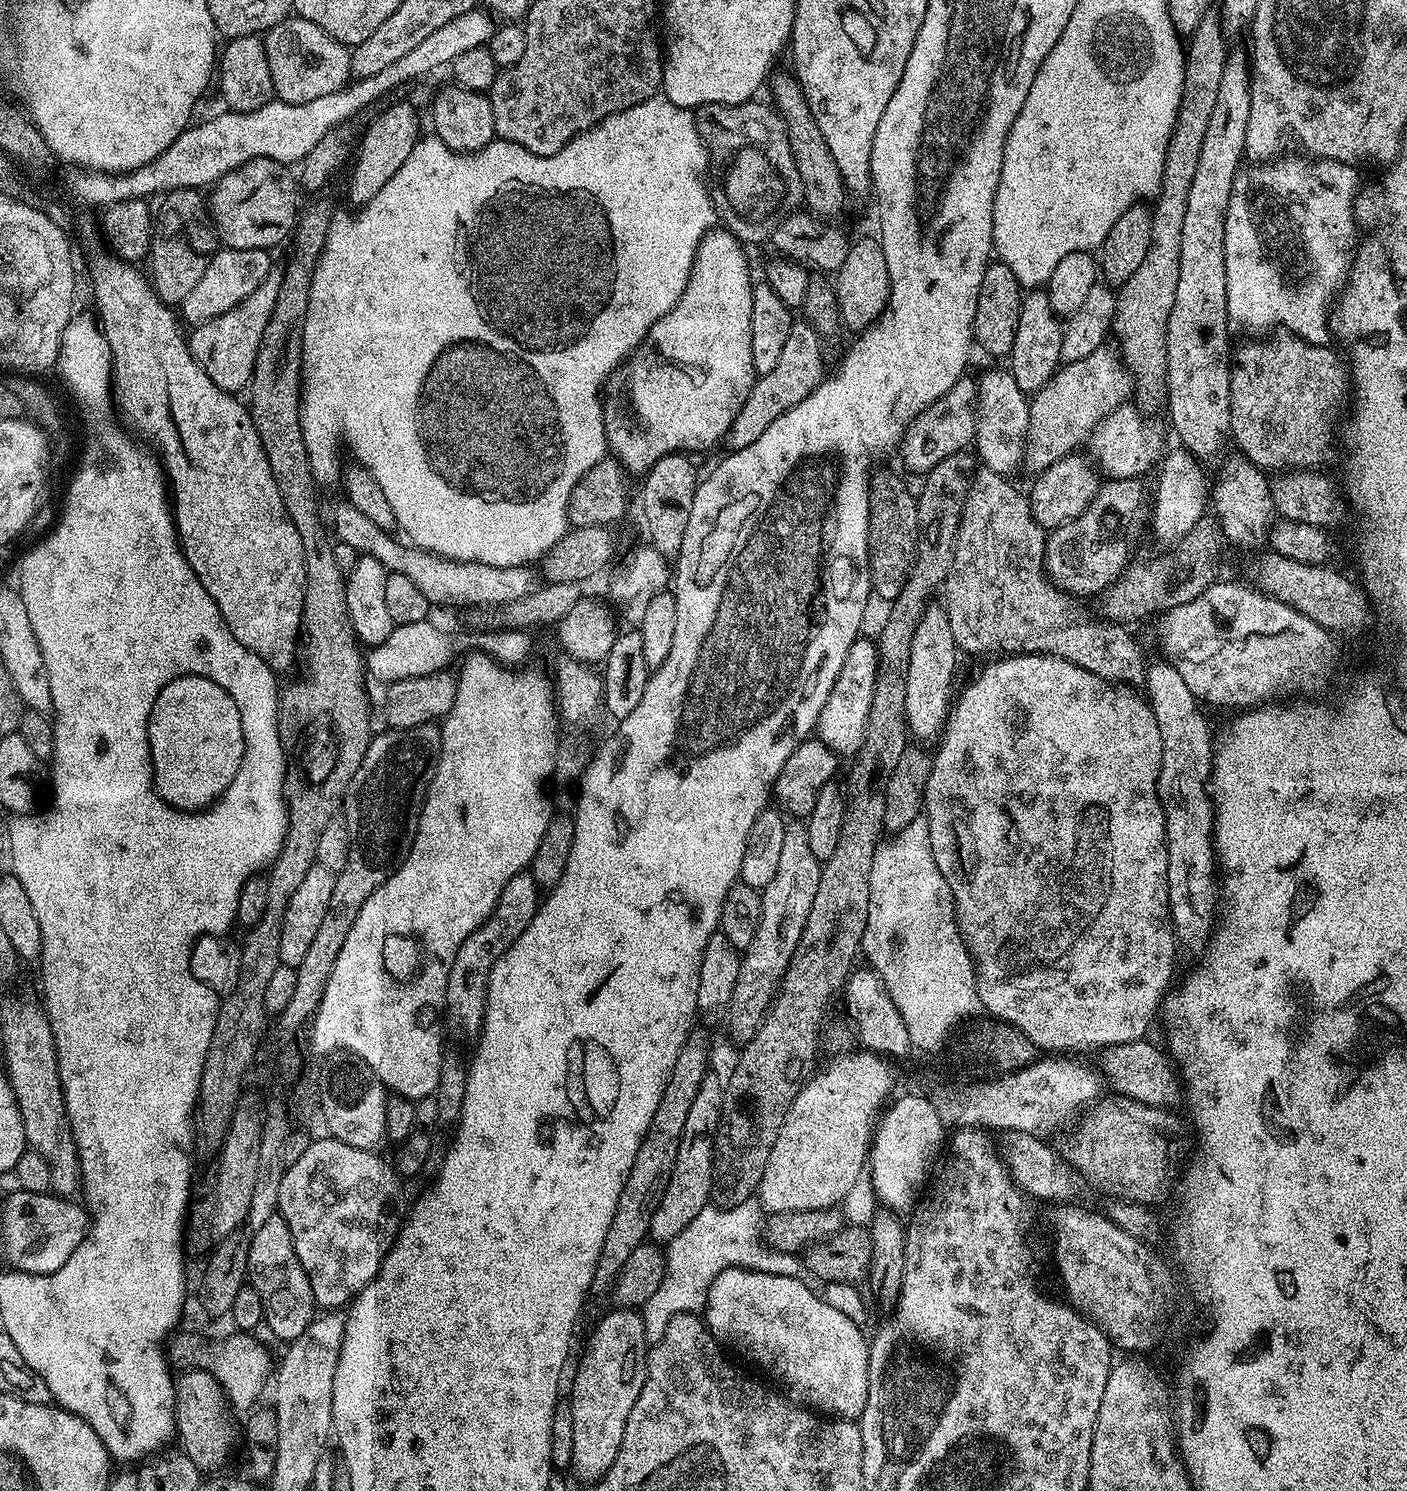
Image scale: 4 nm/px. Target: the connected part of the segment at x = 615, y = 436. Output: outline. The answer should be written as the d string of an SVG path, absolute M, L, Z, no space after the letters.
M716 226L708 231L696 251L682 298L650 326L643 342L623 361L620 380L611 381L616 396L603 401L604 429L608 452L619 460L625 473L643 474L664 456L679 452L693 454L714 447L727 437L728 428L738 410L742 410L742 402L746 402L757 378L754 360L750 358L750 302L754 277L748 273L748 260L743 251L736 235L727 228Z

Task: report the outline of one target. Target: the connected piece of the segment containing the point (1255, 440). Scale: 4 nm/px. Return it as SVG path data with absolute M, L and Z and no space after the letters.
M1277 331L1269 340L1256 340L1235 349L1230 367L1230 429L1239 455L1245 456L1265 473L1289 470L1316 470L1332 452L1332 423L1350 396L1350 368L1323 344L1308 344L1294 332Z

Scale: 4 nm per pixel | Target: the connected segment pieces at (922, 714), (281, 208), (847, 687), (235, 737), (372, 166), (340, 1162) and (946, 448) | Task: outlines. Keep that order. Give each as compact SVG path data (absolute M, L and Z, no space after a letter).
M932 602L924 609L918 628L914 630L914 642L910 645L910 666L906 670L906 718L908 730L913 737L920 740L928 740L939 737L947 723L950 696L948 694L952 686L952 671L956 668L956 656L958 649L954 642L954 634L950 634L950 622L948 614L939 603Z
M256 157L230 170L211 185L210 195L206 200L210 224L223 247L272 250L275 244L280 244L283 240L285 243L291 237L298 219L298 184L293 173L291 176L288 171L289 169L278 161Z
M858 638L850 646L850 654L846 654L846 662L842 662L840 677L834 682L822 712L818 714L814 729L815 739L821 740L827 748L839 757L855 757L862 742L862 734L866 734L866 718L870 715L870 701L874 698L874 682L878 674L878 654L876 641L869 638Z
M182 675L163 687L148 715L147 740L153 788L172 808L184 812L209 807L229 788L244 757L238 706L226 690L200 675Z
M392 104L385 112L378 113L360 140L360 157L357 158L356 165L352 168L352 177L348 180L349 202L356 204L355 206L368 204L370 198L374 198L374 194L382 190L382 186L386 186L386 182L390 182L390 178L394 178L398 170L402 170L406 158L410 158L421 136L420 120L416 117L414 105Z
M333 1138L325 1139L316 1141L313 1139L302 1156L293 1164L285 1167L282 1186L278 1186L278 1215L283 1218L286 1226L290 1228L290 1238L294 1242L294 1254L298 1256L298 1262L302 1264L302 1270L306 1272L306 1278L310 1278L313 1301L319 1307L320 1304L324 1307L321 1309L340 1310L349 1302L355 1300L358 1293L378 1274L386 1254L392 1249L393 1242L396 1241L396 1233L400 1231L402 1223L402 1212L400 1216L400 1183L402 1183L402 1180L395 1167L389 1161L387 1164L386 1161L379 1160L378 1157L380 1156L373 1151L366 1152L363 1149L355 1149L354 1146L348 1146L344 1142Z
M965 374L961 376L960 381L954 386L950 386L950 390L946 390L946 394L942 394L942 398L938 398L930 406L915 417L912 423L904 429L904 437L900 439L898 445L898 453L904 459L904 464L912 472L920 472L926 474L934 466L938 466L938 462L942 462L946 458L950 458L958 452L965 451L975 441L976 438L976 393L978 384L975 379L971 380L971 375Z

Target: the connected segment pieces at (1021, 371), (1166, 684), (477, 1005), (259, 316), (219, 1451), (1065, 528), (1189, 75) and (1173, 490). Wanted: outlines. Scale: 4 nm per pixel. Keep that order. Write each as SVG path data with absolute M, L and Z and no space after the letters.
M1029 291L1020 301L1018 330L1014 330L1014 346L1010 357L1012 377L1014 382L1018 382L1018 386L1022 386L1024 392L1035 394L1039 388L1050 383L1057 368L1062 364L1060 351L1063 337L1061 317L1057 316L1050 306L1047 291Z
M1165 660L1147 665L1145 669L1144 693L1146 703L1158 723L1160 738L1160 766L1156 775L1156 797L1164 822L1164 843L1167 856L1165 875L1165 899L1172 897L1172 880L1180 884L1176 896L1204 912L1204 900L1218 896L1218 886L1200 884L1208 880L1208 856L1214 849L1214 806L1208 789L1214 759L1214 736L1208 732L1205 718L1197 714L1198 701L1182 676Z
M527 871L518 873L502 890L498 902L494 906L492 915L486 918L486 922L462 946L458 946L458 954L454 954L450 966L450 978L448 979L448 994L446 997L446 1026L452 1029L456 1036L461 1036L469 1042L479 1037L480 1029L484 1026L484 1008L488 997L488 979L490 970L494 970L494 962L518 942L522 930L530 926L530 922L536 917L538 907L538 889Z
M273 266L266 274L264 281L238 306L226 310L218 318L210 318L206 322L195 325L186 339L190 354L202 366L202 370L224 392L240 394L252 380L252 370L256 355L262 342L262 334L266 334L266 322L270 322L270 314L274 312L274 302L278 302L278 290L282 290L284 273L279 267Z
M184 1370L179 1373L176 1385L176 1431L175 1435L180 1436L180 1444L184 1447L183 1455L188 1458L190 1463L199 1468L201 1473L212 1474L228 1460L228 1455L232 1452L232 1443L238 1440L238 1432L232 1429L232 1420L228 1417L230 1413L229 1405L226 1403L223 1389L218 1381L208 1372L195 1370Z
M1140 478L1135 480L1105 479L1101 483L1094 502L1090 502L1090 506L1085 512L1078 514L1078 518L1051 529L1047 533L1044 542L1044 566L1056 587L1073 598L1099 597L1122 575L1130 563L1128 543L1131 542L1132 535L1139 530L1140 519L1144 514L1146 516L1146 508L1144 512L1144 482Z
M1216 10L1208 11L1189 40L1192 41L1186 44L1184 93L1166 150L1160 191L1154 200L1156 208L1151 209L1150 250L1146 250L1146 258L1142 258L1138 270L1130 274L1127 282L1119 285L1116 318L1112 321L1118 355L1128 367L1134 381L1135 399L1144 410L1156 408L1159 404L1161 407L1166 400L1166 330L1170 310L1174 310L1174 294L1178 294L1178 257L1182 254L1182 221L1186 219L1186 198L1190 194L1190 182L1194 182L1198 154L1202 154L1202 138L1206 138L1206 122L1210 122L1210 114L1214 114L1218 86L1222 86L1222 70L1230 53L1222 16Z
M1185 448L1169 449L1161 459L1157 474L1156 500L1152 518L1152 530L1155 538L1163 546L1170 546L1182 539L1186 533L1197 527L1205 517L1208 508L1208 481L1198 468L1198 461Z

